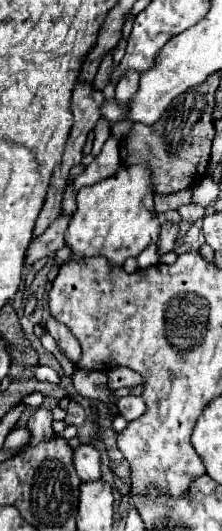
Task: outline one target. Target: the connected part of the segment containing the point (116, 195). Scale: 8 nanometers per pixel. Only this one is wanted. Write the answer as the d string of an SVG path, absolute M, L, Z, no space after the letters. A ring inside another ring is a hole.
M122 166L112 178L80 188L78 208L66 230L66 246L72 254L78 254L80 260L104 256L114 268L124 266L128 258L138 258L138 254L154 244L160 234L152 194L148 166Z

